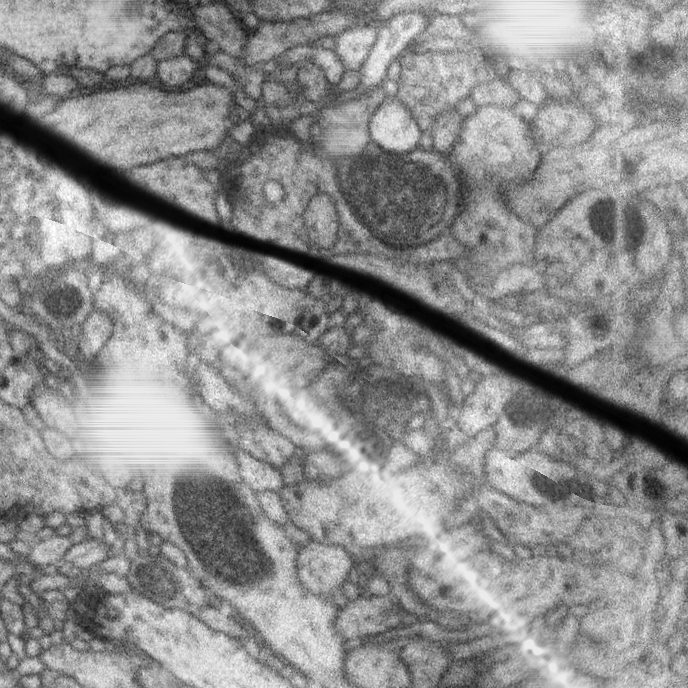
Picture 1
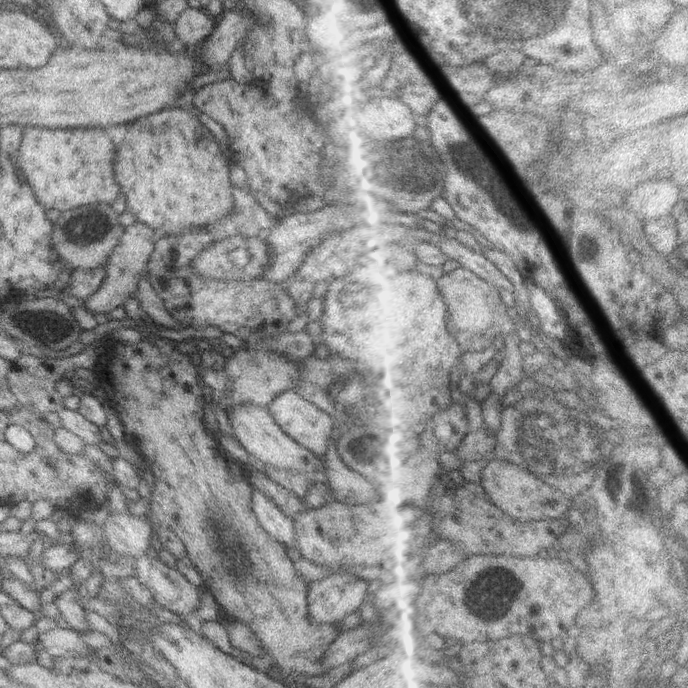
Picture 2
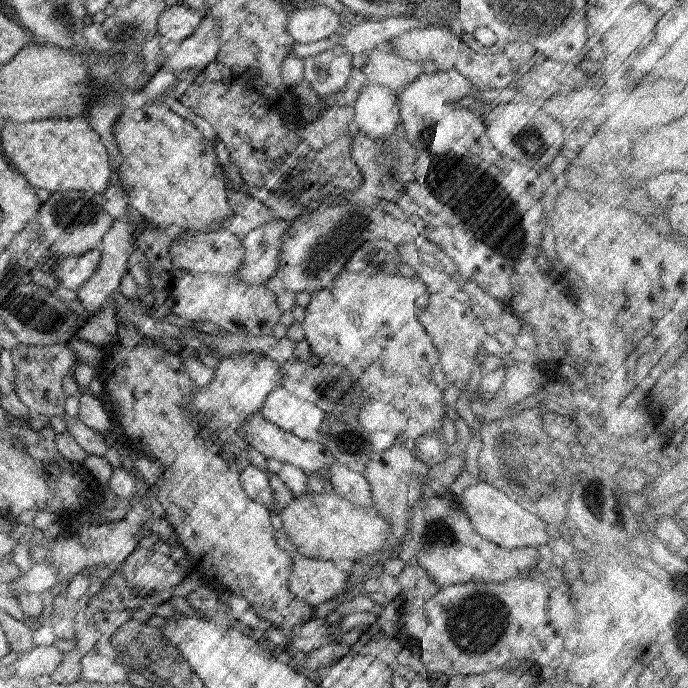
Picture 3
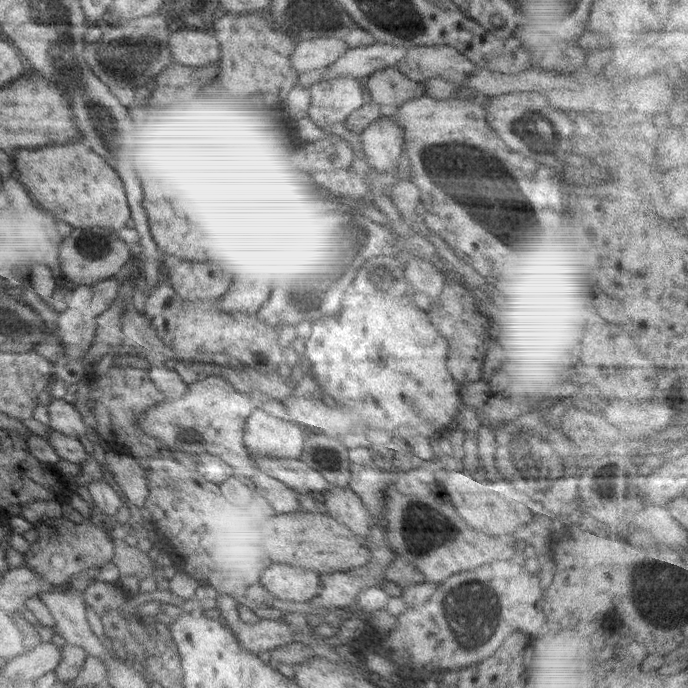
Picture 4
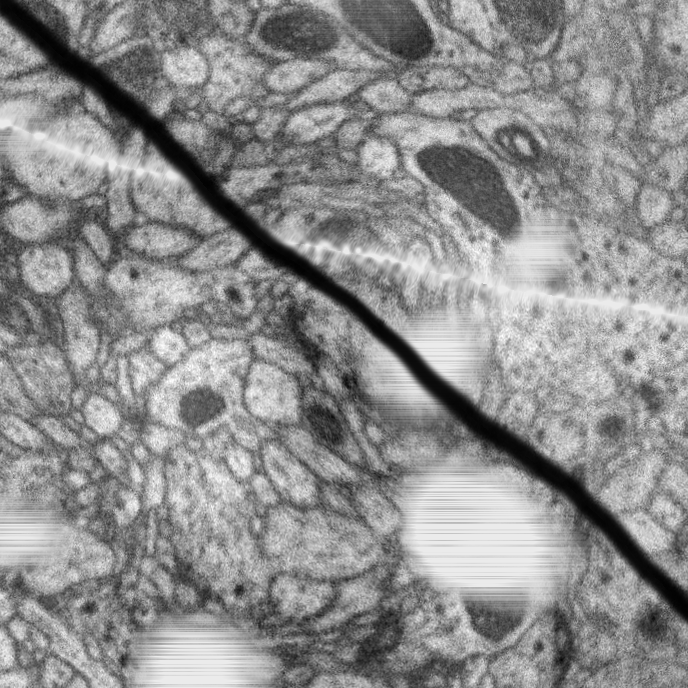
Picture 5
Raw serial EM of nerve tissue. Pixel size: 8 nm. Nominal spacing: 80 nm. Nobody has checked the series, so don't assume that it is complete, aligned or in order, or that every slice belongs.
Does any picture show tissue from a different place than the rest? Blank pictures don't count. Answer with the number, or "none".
none

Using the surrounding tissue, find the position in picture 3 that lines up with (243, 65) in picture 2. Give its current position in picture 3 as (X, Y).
(231, 61)

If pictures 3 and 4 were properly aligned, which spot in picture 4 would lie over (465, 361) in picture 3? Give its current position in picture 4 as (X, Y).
(472, 352)

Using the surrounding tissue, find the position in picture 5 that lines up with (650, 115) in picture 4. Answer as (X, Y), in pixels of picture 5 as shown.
(619, 137)

